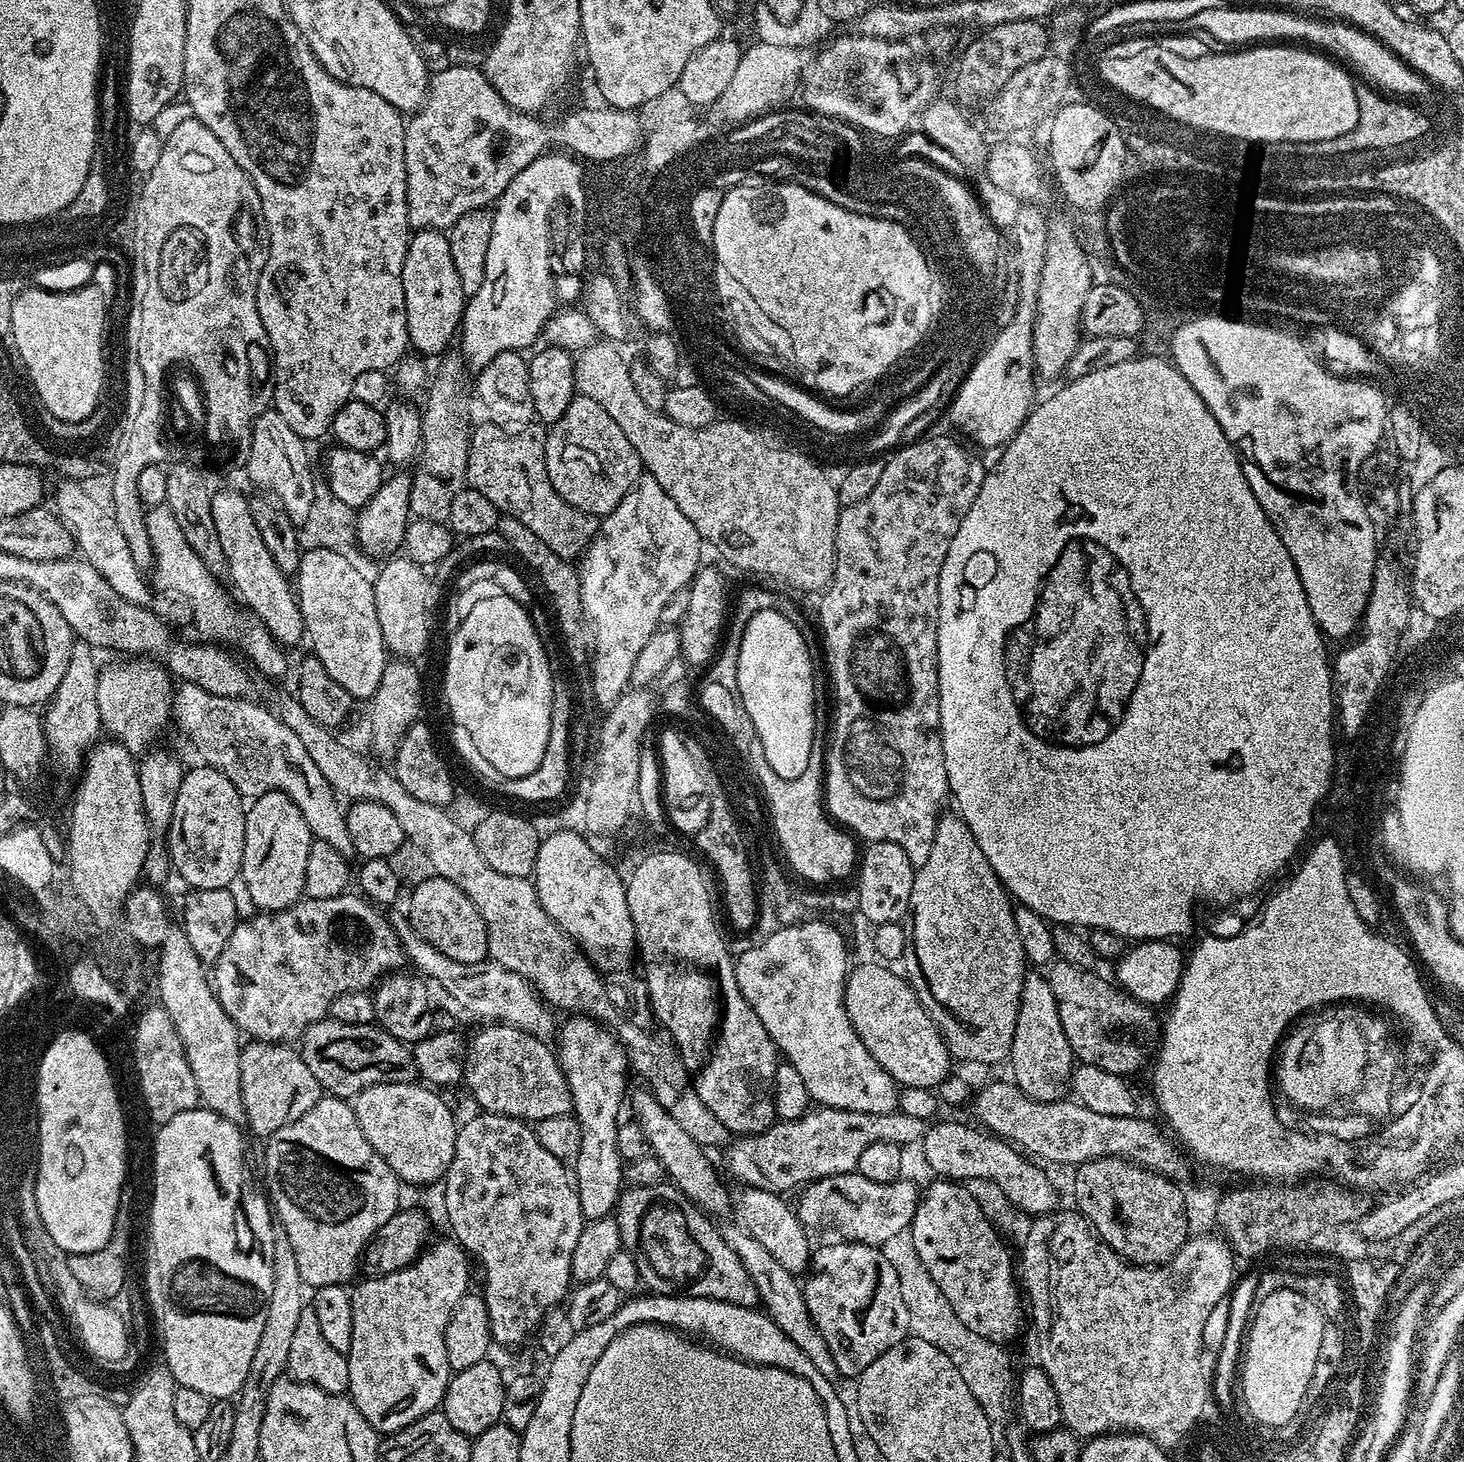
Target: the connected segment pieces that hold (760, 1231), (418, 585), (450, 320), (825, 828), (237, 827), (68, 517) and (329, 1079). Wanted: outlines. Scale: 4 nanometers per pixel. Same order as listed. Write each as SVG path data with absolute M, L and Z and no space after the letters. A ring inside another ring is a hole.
M736 1186L731 1189L731 1213L736 1214L735 1220L739 1227L749 1232L758 1242L762 1242L762 1247L772 1255L786 1270L797 1274L804 1274L808 1271L808 1263L814 1259L814 1244L808 1241L809 1229L794 1211L791 1203L787 1204L783 1195L749 1188L747 1186Z
M403 554L385 564L388 565L372 580L374 610L378 610L378 626L382 628L384 647L393 657L417 658L427 650L428 639L432 636L432 624L428 621L428 595L432 592L429 573Z
M420 230L409 239L406 262L402 266L402 290L406 294L409 345L424 358L436 358L449 351L451 344L448 343L457 339L460 322L464 318L466 297L462 290L462 282L458 282L458 270L454 270L454 258L450 258L450 242L443 231Z
M823 743L810 746L810 762L798 778L787 780L778 778L774 770L764 772L764 788L768 788L768 796L772 796L772 812L776 812L776 828L780 828L779 851L788 855L788 862L801 876L801 881L809 880L812 886L832 886L835 880L853 875L858 864L857 841L847 831L834 826L826 811L826 748Z
M207 766L189 767L182 778L182 786L178 786L178 798L174 802L174 818L168 831L168 853L172 855L172 866L175 875L180 875L188 883L189 889L201 888L214 890L228 888L237 883L244 849L244 813L246 800L235 789L234 783L226 778L226 774Z
M100 477L90 480L69 480L64 478L59 482L60 484L56 490L54 510L69 524L76 538L77 547L81 555L106 578L106 582L111 586L111 589L120 597L126 599L126 602L130 602L132 605L149 607L153 603L154 596L152 590L150 592L145 580L142 578L142 570L134 565L134 558L130 557L130 546L127 545L125 539L119 537L121 530L116 526L117 519L115 518L115 505L111 483ZM88 496L98 501L98 505L91 508L86 502L86 497Z
M331 1018L319 1020L300 1037L298 1051L310 1066L310 1074L318 1078L321 1089L330 1096L355 1098L370 1086L411 1083L418 1074L411 1047L375 1023L346 1026L346 1022Z

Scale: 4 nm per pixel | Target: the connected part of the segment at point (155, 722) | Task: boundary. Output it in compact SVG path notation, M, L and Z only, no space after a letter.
M132 658L129 664L105 667L98 678L98 710L105 733L133 754L143 754L173 719L174 680L167 668L152 658Z

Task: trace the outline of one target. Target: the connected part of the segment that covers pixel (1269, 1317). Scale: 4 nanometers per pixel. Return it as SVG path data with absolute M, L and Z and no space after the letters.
M1276 1290L1263 1298L1255 1305L1242 1352L1244 1404L1249 1417L1280 1430L1296 1413L1300 1392L1312 1373L1312 1360L1316 1360L1316 1346L1326 1336L1326 1319L1318 1305L1294 1290Z

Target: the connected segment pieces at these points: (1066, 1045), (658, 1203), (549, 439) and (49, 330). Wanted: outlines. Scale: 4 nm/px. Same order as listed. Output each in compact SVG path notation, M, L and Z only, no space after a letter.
M1032 970L1025 975L1024 989L1018 1010L1018 1022L1014 1026L1014 1042L1010 1053L1011 1079L1030 1098L1038 1102L1054 1102L1069 1095L1072 1083L1074 1057L1072 1047L1062 1030L1058 1018L1058 1006L1054 990L1050 990L1047 975Z
M661 1182L654 1186L638 1186L637 1188L625 1187L620 1193L620 1200L616 1203L614 1218L618 1222L620 1243L623 1251L629 1252L634 1258L634 1266L638 1266L641 1285L643 1285L649 1293L659 1294L661 1296L697 1296L698 1298L710 1298L711 1300L730 1302L731 1304L737 1304L738 1306L746 1306L747 1308L756 1308L757 1305L760 1304L760 1295L754 1286L752 1275L748 1273L746 1266L742 1266L742 1262L738 1258L736 1251L724 1241L723 1231L717 1230L716 1232L711 1222L708 1221L711 1219L709 1219L696 1204L692 1203L691 1200L688 1200L673 1183Z
M579 394L573 396L570 406L566 406L566 412L547 431L542 440L542 463L550 478L550 486L554 486L554 490L566 503L588 516L609 516L614 506L622 502L624 495L642 475L642 465L634 446L630 446L630 438L622 434L618 422L614 422L614 418L610 418L610 414L606 414L598 402Z
M101 263L98 278L73 292L48 292L40 287L30 287L14 302L14 342L21 351L22 362L32 380L38 399L46 408L52 408L56 416L65 416L71 424L80 422L80 416L90 418L88 408L101 407L102 393L100 376L100 348L106 344L104 323L110 320L110 305L116 289L116 275L107 264Z

